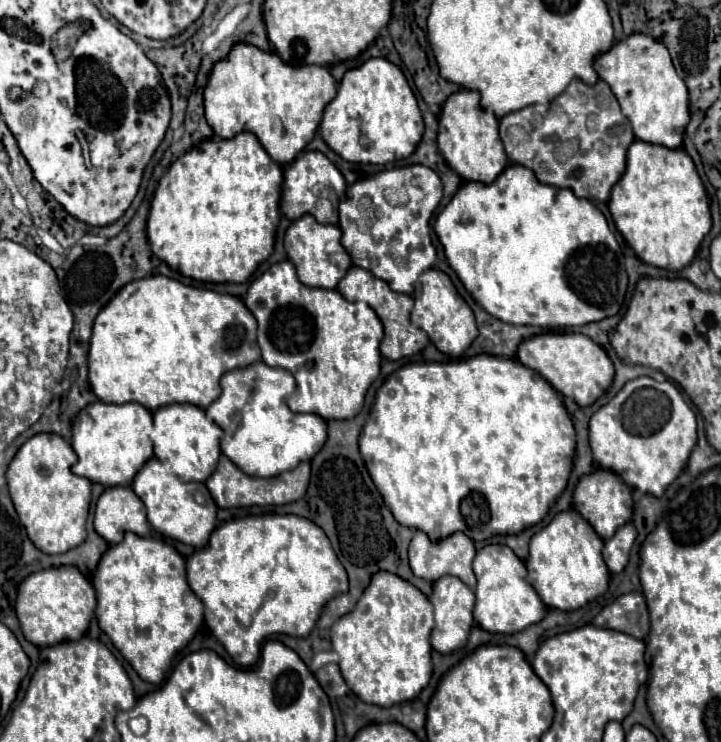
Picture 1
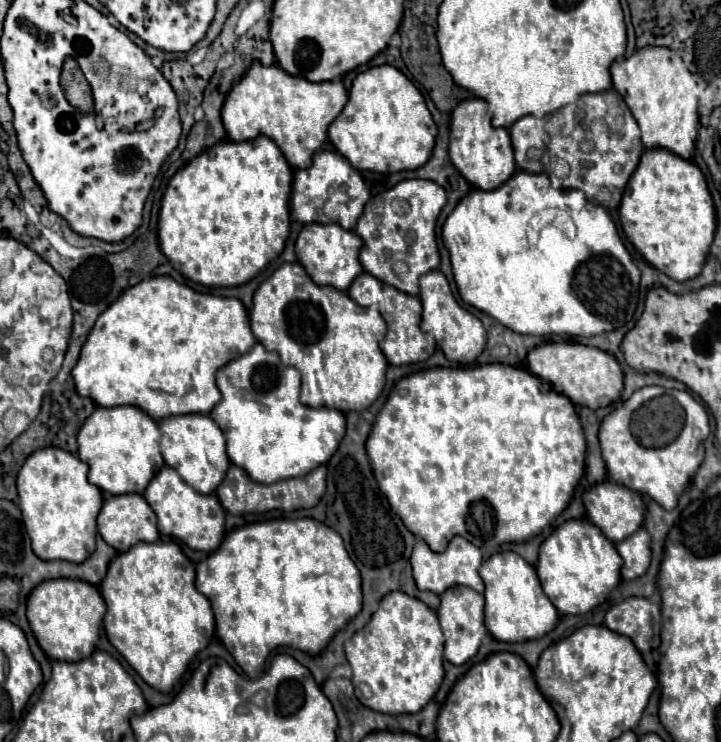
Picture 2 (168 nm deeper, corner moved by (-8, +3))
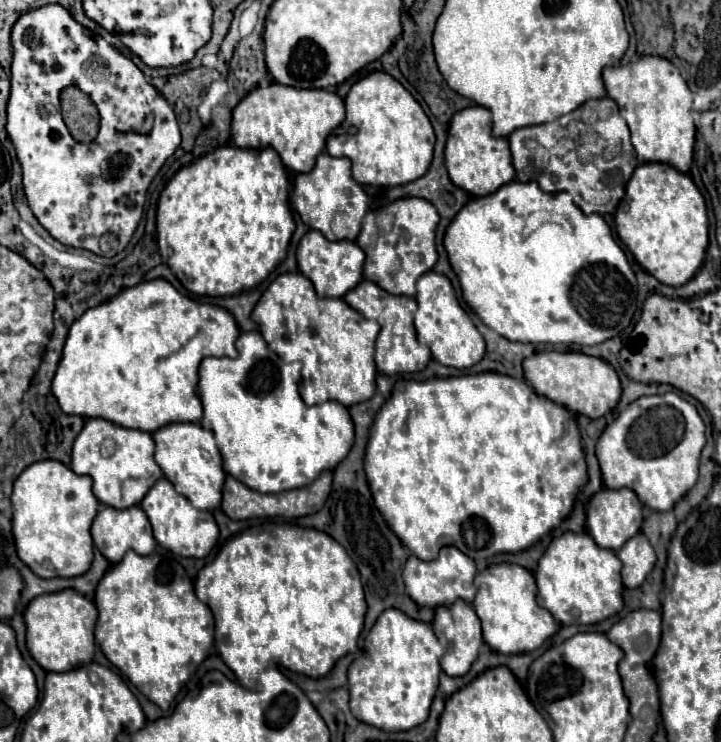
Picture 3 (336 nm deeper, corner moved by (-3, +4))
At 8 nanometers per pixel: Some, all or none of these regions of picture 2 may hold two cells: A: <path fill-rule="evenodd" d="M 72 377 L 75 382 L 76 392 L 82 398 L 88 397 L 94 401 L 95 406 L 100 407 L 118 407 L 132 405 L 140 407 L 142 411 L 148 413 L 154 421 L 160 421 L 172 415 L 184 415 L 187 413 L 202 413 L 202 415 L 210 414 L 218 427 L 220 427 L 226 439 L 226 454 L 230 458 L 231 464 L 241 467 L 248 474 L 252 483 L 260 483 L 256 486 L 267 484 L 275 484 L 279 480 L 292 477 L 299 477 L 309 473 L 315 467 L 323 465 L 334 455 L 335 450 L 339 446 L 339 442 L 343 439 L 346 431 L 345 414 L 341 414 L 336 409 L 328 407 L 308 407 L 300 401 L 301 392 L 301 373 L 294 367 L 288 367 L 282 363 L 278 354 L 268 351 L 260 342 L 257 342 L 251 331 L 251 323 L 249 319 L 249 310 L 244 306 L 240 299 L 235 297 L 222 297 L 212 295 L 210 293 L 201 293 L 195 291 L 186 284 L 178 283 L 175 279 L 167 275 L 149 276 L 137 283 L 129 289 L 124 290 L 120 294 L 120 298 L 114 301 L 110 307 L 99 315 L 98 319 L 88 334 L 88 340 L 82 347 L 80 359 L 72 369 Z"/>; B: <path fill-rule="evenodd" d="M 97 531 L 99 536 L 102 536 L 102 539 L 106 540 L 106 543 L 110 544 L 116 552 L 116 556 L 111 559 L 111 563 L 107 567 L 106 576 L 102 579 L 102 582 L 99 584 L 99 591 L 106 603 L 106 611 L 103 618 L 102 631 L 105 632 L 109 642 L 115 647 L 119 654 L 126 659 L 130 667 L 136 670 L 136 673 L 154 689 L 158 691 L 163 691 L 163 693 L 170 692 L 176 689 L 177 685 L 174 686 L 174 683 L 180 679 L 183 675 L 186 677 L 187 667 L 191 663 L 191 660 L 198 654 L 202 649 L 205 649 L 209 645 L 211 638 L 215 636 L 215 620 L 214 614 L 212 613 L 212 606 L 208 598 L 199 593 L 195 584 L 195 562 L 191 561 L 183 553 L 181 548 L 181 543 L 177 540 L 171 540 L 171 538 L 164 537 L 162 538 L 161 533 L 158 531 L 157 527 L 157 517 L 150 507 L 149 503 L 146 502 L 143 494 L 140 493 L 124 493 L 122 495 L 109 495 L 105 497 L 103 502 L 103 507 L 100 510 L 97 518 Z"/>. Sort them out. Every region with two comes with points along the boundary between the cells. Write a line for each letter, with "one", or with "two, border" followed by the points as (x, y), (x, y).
A: two, border (256, 341), (250, 350), (230, 360), (216, 373), (215, 382), (220, 398), (210, 413)
B: two, border (162, 538), (151, 542), (138, 541), (125, 550), (117, 552)

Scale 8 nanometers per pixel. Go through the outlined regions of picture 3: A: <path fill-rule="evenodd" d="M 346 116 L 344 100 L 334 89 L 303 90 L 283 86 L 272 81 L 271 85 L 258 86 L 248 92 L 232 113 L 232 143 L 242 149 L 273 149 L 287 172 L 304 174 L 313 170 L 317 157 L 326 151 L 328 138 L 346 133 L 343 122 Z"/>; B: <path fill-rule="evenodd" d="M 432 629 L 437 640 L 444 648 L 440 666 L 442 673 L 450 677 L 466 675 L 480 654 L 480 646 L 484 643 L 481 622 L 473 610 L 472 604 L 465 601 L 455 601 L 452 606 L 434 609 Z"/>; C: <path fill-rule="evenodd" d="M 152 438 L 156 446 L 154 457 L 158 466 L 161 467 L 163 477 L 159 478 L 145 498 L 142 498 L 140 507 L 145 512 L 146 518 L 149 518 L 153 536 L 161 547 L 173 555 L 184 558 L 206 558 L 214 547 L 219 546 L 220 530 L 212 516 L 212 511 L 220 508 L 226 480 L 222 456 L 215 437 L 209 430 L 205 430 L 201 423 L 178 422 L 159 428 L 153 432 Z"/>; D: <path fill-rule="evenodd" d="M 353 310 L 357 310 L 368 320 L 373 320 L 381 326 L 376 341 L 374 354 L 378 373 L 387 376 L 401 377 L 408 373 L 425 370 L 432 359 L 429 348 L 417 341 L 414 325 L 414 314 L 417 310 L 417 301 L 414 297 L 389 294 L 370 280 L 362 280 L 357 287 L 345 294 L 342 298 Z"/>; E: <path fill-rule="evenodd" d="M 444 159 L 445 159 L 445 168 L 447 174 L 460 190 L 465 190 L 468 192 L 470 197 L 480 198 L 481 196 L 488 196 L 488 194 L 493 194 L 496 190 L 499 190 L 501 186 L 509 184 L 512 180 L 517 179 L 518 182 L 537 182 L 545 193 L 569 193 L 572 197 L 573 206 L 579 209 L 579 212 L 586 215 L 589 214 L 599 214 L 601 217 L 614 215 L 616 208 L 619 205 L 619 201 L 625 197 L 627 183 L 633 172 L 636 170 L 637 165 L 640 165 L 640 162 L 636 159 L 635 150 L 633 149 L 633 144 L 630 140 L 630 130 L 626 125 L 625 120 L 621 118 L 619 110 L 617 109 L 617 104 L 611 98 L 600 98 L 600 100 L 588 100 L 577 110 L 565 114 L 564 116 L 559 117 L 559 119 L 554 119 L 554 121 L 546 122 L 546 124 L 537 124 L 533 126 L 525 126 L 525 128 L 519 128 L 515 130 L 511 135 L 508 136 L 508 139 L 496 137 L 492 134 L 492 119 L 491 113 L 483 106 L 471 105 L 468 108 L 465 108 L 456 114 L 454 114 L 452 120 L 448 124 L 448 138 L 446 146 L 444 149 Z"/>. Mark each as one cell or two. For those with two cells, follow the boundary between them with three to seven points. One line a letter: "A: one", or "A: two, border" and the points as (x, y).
A: one
B: one
C: two, border (163, 477), (190, 505), (211, 513)
D: one
E: two, border (508, 139), (512, 168), (516, 178)

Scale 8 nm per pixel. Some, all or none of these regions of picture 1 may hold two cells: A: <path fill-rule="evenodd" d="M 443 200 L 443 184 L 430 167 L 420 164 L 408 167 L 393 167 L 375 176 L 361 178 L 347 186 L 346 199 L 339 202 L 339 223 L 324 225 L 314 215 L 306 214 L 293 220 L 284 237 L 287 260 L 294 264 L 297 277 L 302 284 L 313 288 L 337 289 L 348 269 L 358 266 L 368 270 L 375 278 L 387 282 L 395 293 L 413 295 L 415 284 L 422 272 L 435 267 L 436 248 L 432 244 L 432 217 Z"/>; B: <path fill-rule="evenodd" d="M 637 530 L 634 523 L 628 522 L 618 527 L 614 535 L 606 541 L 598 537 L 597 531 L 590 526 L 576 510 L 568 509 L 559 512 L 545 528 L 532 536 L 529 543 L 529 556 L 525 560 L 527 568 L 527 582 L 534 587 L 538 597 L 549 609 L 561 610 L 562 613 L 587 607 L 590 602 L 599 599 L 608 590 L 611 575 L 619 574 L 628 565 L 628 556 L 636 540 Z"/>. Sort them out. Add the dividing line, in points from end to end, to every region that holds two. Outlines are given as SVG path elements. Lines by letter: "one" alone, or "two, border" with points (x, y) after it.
A: two, border (339, 224), (341, 230), (340, 242), (352, 264)
B: two, border (605, 541), (602, 548), (602, 557), (611, 574)

